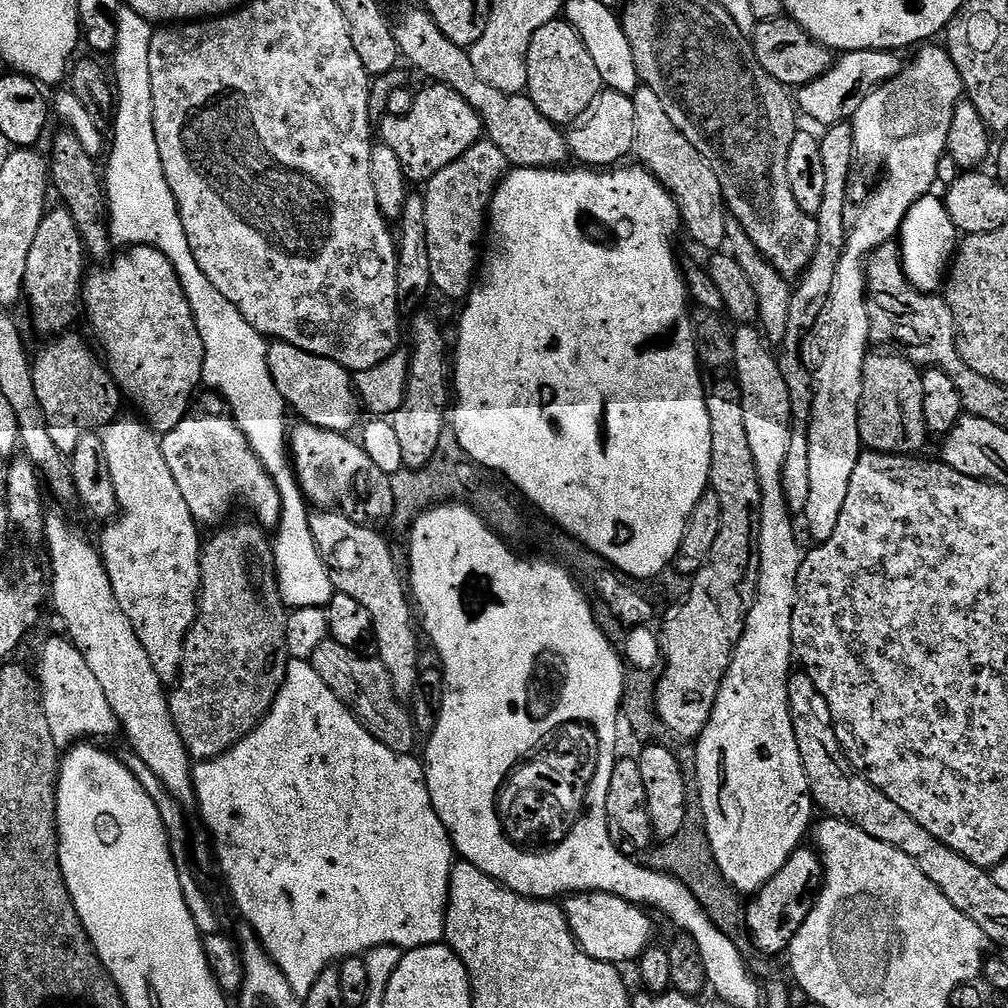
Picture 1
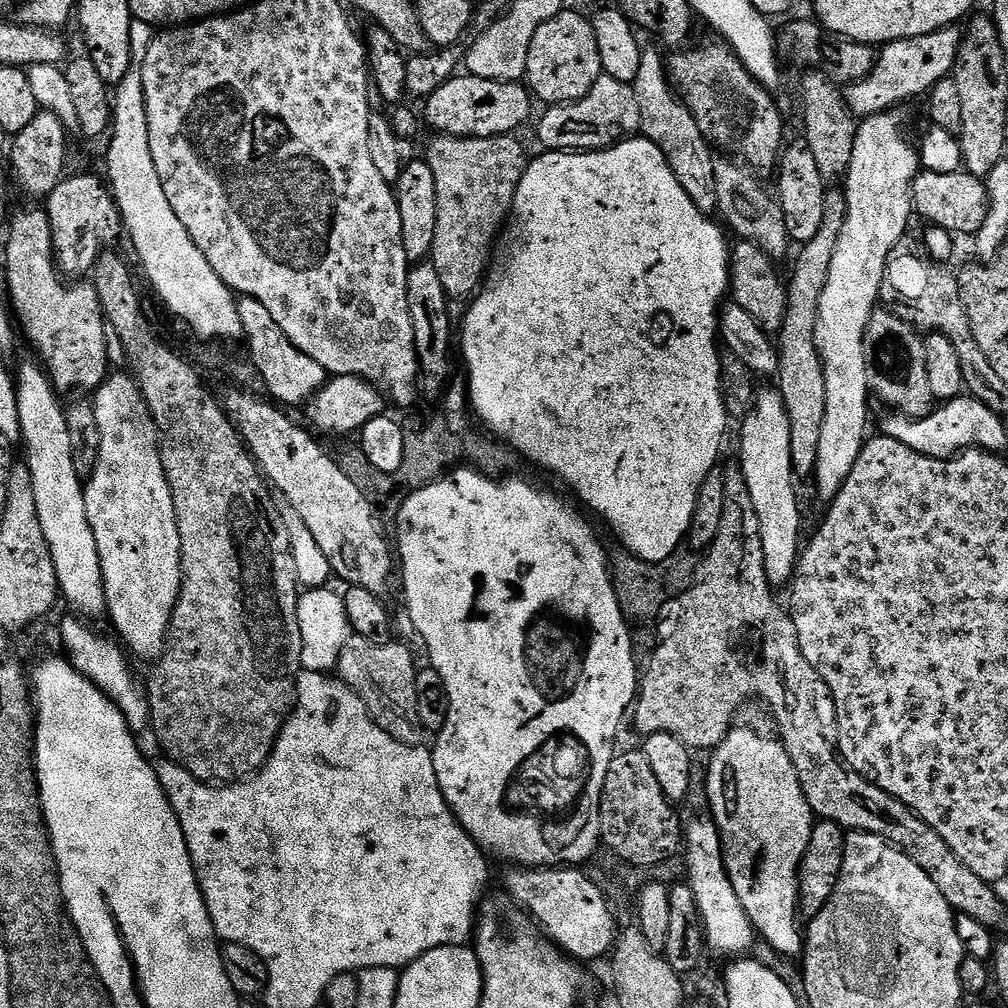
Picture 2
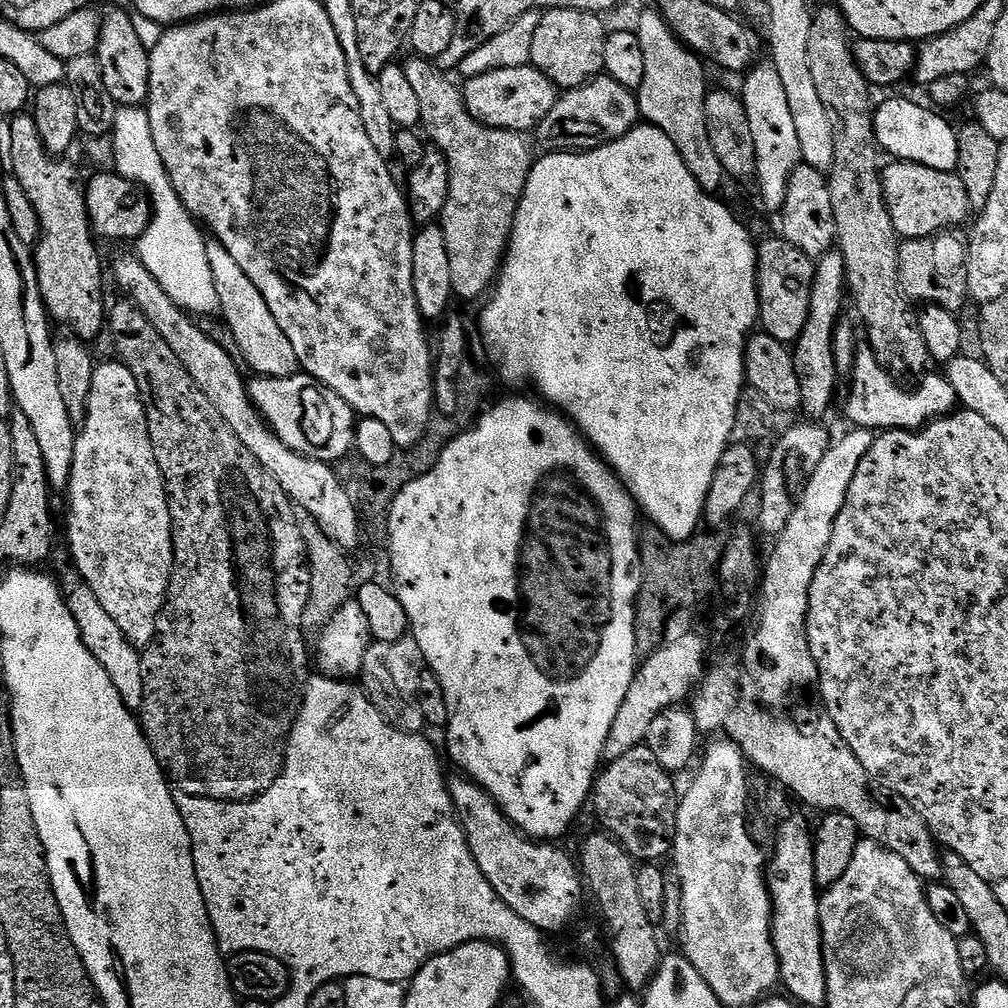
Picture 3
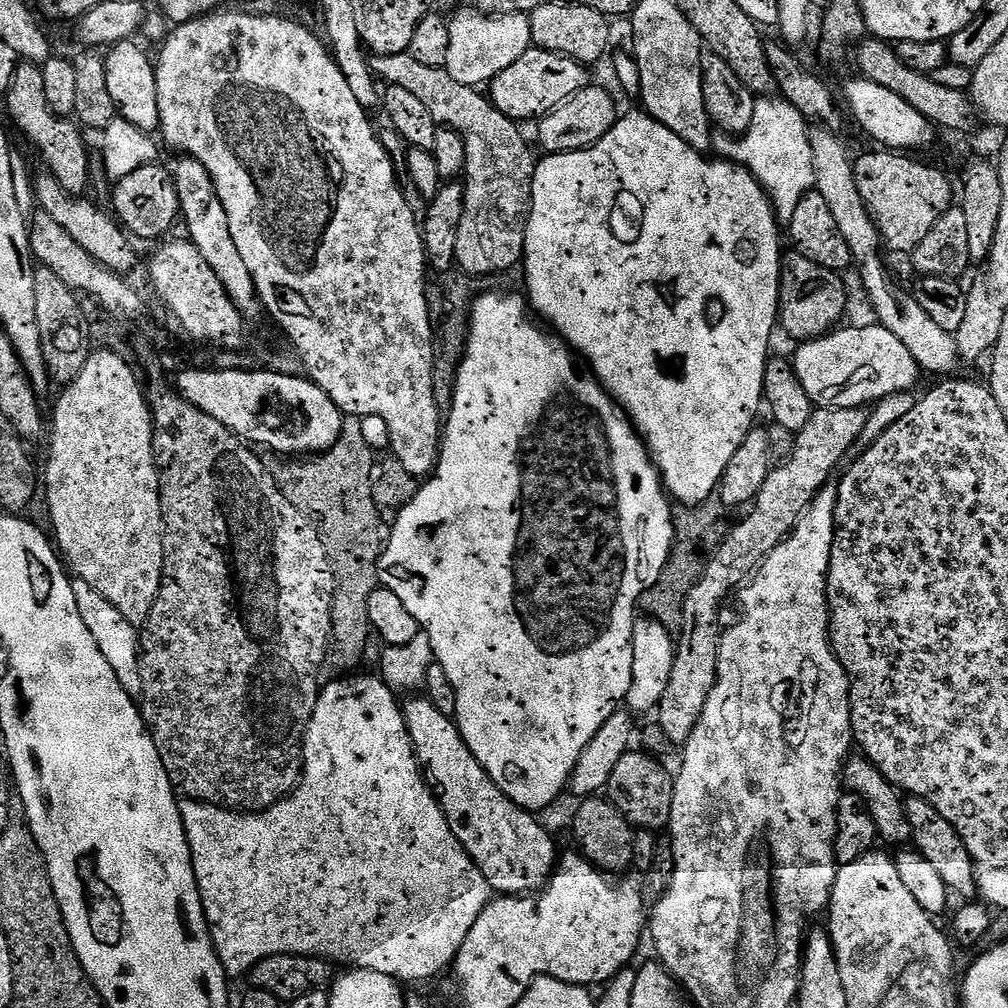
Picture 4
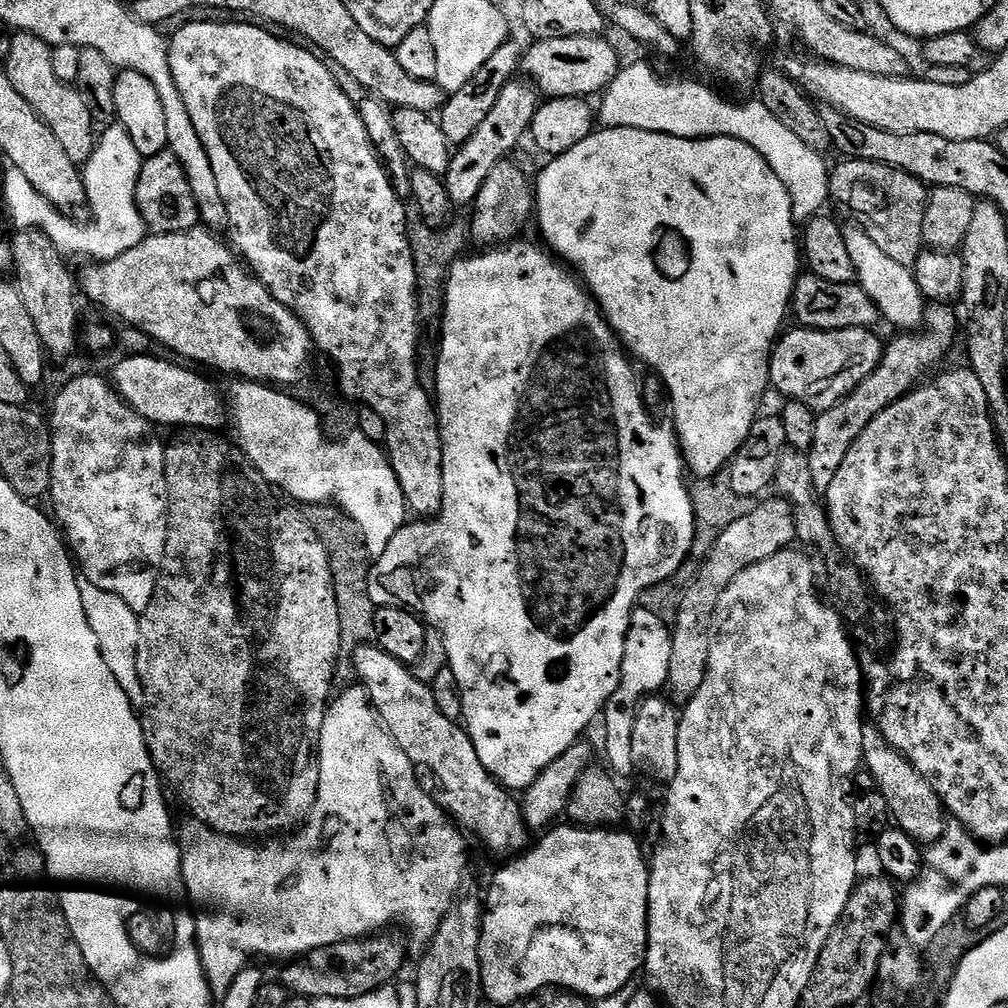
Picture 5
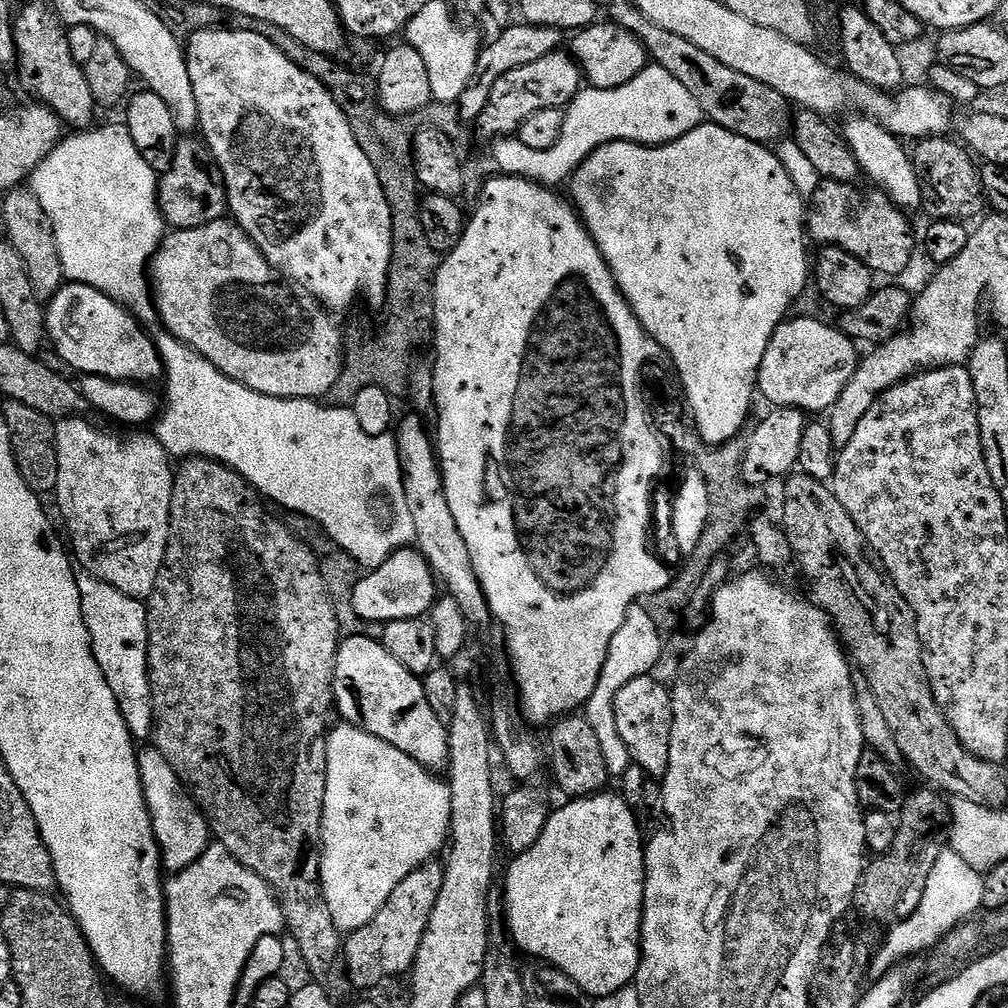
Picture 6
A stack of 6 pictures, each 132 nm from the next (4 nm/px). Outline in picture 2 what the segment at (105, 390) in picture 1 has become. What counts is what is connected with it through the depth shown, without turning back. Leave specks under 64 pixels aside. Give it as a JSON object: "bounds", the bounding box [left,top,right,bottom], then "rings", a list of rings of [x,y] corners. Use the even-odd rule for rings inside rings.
{"bounds":[4,207,110,393],"rings":[[[43,207],[24,208],[17,216],[15,213],[11,217],[8,230],[8,245],[4,248],[4,272],[8,275],[6,295],[15,319],[22,329],[23,339],[25,336],[32,343],[33,350],[40,355],[39,363],[52,379],[57,393],[76,392],[79,388],[89,388],[89,390],[99,388],[110,375],[108,369],[110,329],[104,319],[98,290],[91,282],[69,282],[62,275],[62,269],[56,258],[56,243],[52,237],[50,218]]]}

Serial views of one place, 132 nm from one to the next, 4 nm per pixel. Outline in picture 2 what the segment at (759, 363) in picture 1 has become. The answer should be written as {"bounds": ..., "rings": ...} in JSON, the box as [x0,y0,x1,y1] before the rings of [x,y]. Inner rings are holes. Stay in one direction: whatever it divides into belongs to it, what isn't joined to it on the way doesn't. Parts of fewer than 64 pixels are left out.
{"bounds":[706,387,814,958],"rings":[[[779,387],[760,388],[755,393],[755,404],[749,415],[743,418],[740,428],[740,457],[738,463],[750,489],[750,498],[754,501],[754,510],[758,513],[758,534],[762,534],[762,558],[766,562],[766,578],[773,589],[791,585],[796,575],[796,566],[800,559],[800,500],[796,497],[794,469],[790,458],[790,414],[782,398]],[[733,727],[732,731],[724,736],[716,749],[711,753],[712,761],[707,761],[706,769],[708,774],[708,805],[712,810],[710,819],[716,823],[716,829],[720,832],[720,842],[724,847],[724,871],[728,873],[730,882],[734,886],[734,894],[738,894],[738,902],[742,902],[742,910],[750,918],[755,935],[761,941],[769,944],[778,955],[787,958],[796,958],[803,953],[805,933],[802,931],[802,920],[798,915],[800,911],[800,863],[810,846],[812,837],[812,826],[814,823],[814,813],[810,802],[806,802],[806,794],[802,790],[802,782],[798,782],[798,774],[790,762],[790,754],[786,754],[784,745],[779,739],[768,736],[759,736],[752,728]]]}

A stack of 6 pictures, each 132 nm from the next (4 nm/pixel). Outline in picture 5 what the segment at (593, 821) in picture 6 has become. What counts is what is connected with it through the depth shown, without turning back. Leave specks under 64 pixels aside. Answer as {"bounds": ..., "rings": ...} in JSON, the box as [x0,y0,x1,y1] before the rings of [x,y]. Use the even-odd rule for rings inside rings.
{"bounds":[480,822,650,1004],"rings":[[[571,822],[561,823],[545,831],[540,841],[533,843],[523,854],[509,859],[505,868],[496,872],[488,888],[488,904],[483,905],[480,921],[480,983],[482,996],[492,1004],[516,1004],[535,992],[545,990],[567,990],[595,1002],[610,994],[618,994],[626,985],[633,983],[644,967],[648,953],[648,878],[650,864],[641,848],[641,841],[628,830],[613,830],[608,826],[577,826]]]}

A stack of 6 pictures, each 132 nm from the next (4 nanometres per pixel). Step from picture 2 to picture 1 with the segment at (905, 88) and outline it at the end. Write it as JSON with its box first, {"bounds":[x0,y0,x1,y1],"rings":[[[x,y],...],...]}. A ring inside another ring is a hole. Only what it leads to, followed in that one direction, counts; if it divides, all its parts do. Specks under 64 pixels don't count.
{"bounds":[794,50,905,126],"rings":[[[858,50],[857,52],[845,52],[833,63],[832,68],[822,74],[814,82],[810,82],[805,88],[795,93],[794,100],[799,111],[804,112],[812,120],[817,120],[823,126],[843,124],[851,121],[852,116],[874,94],[874,90],[881,84],[890,82],[901,70],[905,61],[899,60],[895,51],[879,52],[878,50]]]}

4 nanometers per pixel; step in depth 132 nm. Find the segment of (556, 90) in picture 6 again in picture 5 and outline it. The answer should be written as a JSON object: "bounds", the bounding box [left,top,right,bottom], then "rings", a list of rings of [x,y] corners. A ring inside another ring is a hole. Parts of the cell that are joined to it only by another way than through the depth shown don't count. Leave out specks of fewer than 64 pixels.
{"bounds":[442,78,541,209],"rings":[[[513,78],[502,90],[502,94],[498,94],[498,102],[494,102],[482,126],[478,126],[473,136],[453,151],[450,166],[444,171],[442,179],[452,205],[457,209],[475,205],[486,178],[490,178],[490,170],[505,163],[506,158],[511,157],[508,155],[519,146],[520,139],[529,135],[532,119],[541,103],[535,87],[520,78]]]}

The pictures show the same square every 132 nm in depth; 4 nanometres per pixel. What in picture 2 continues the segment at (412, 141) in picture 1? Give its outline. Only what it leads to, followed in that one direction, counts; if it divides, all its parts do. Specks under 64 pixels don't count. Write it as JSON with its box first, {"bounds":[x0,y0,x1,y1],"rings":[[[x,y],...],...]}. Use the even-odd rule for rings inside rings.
{"bounds":[426,74,534,136],"rings":[[[456,74],[427,98],[426,124],[433,128],[433,133],[446,136],[506,136],[515,133],[515,128],[520,128],[527,122],[532,104],[534,105],[534,97],[523,83]]]}

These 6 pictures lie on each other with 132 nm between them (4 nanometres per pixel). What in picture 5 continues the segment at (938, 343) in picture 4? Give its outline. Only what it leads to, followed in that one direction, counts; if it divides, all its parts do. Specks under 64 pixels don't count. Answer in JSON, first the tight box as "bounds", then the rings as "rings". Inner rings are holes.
{"bounds":[844,227,926,334],"rings":[[[851,227],[844,228],[844,237],[846,238],[846,254],[850,254],[850,259],[854,262],[856,283],[862,290],[866,290],[866,294],[870,294],[870,298],[878,306],[885,325],[893,324],[894,327],[900,328],[896,330],[904,334],[919,329],[924,323],[926,301],[924,295],[918,290],[918,282],[911,268],[894,262],[894,258],[888,257],[863,228]]]}

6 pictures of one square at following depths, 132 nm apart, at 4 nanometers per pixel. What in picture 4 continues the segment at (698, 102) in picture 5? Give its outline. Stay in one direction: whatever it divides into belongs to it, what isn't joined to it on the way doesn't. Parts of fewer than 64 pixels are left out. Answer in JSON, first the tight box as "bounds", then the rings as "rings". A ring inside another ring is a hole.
{"bounds":[714,98,816,226],"rings":[[[760,98],[756,101],[754,118],[750,122],[750,130],[739,138],[720,138],[714,144],[717,157],[723,158],[741,168],[746,169],[750,175],[768,194],[772,207],[776,210],[776,223],[786,226],[794,218],[794,210],[798,210],[798,202],[806,193],[813,191],[816,186],[816,171],[814,170],[814,154],[810,150],[809,121],[798,111],[789,100],[783,98]]]}

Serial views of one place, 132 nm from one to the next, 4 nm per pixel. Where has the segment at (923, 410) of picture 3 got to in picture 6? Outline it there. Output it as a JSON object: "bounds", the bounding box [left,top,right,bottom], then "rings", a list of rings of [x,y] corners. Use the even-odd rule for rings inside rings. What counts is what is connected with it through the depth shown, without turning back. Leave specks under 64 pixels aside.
{"bounds":[756,319,861,414],"rings":[[[792,319],[779,324],[770,346],[766,346],[756,379],[759,395],[764,395],[772,406],[798,408],[805,414],[827,413],[838,402],[838,394],[846,390],[846,382],[854,378],[854,370],[861,362],[861,353],[856,353],[857,341],[839,327],[831,328],[820,320]]]}

